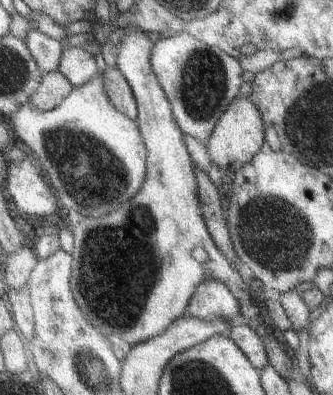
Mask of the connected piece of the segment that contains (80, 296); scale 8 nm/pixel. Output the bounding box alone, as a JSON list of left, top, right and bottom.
[69,25,294,347]

